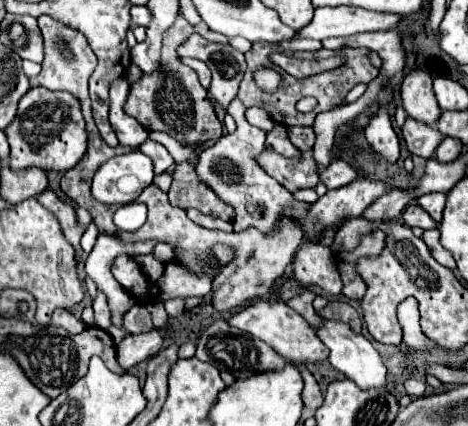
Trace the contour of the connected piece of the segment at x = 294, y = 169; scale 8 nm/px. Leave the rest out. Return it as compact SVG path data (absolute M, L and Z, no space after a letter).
M263 149L259 153L259 167L271 175L277 183L281 183L289 191L299 191L307 187L317 187L317 163L313 159L313 151L301 153L303 159L287 159L271 149Z

